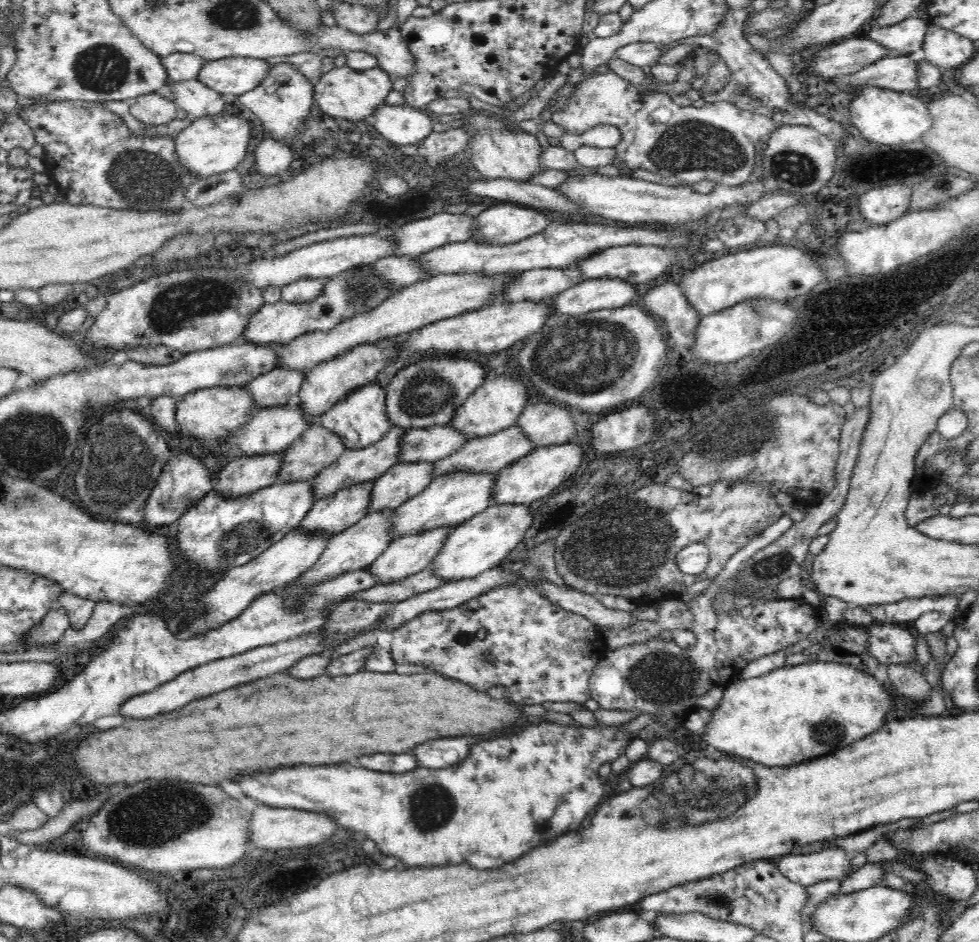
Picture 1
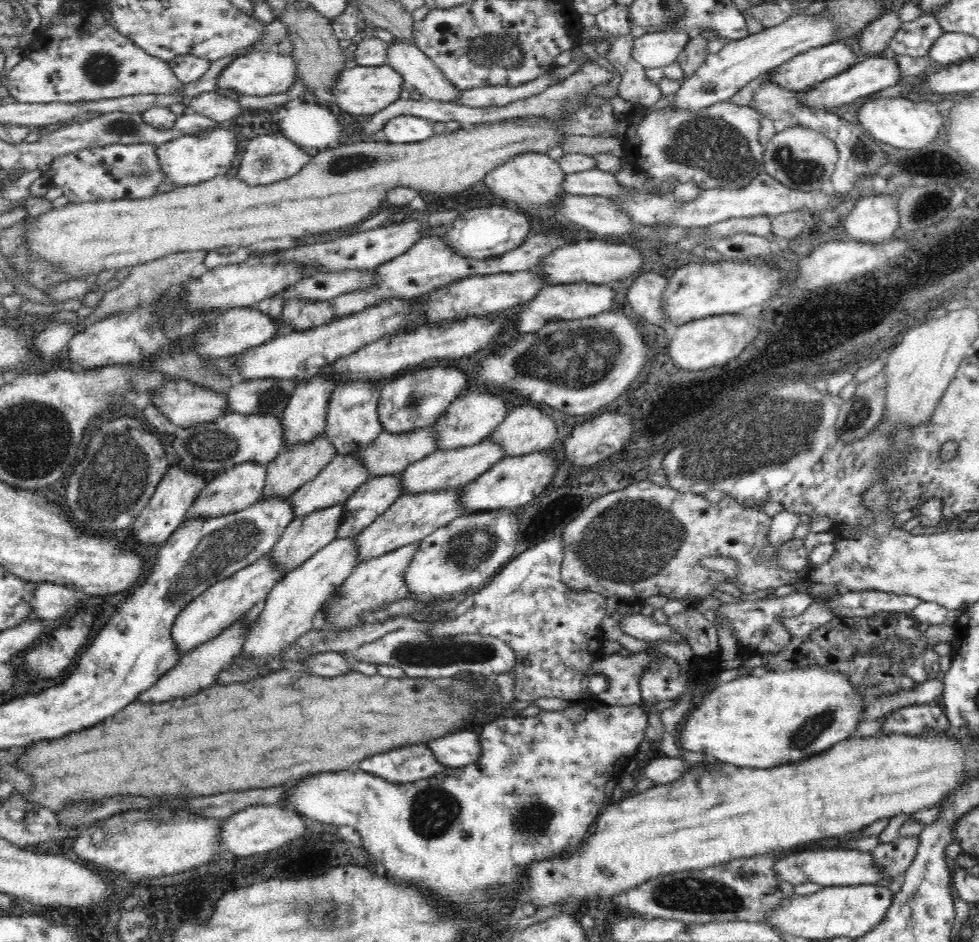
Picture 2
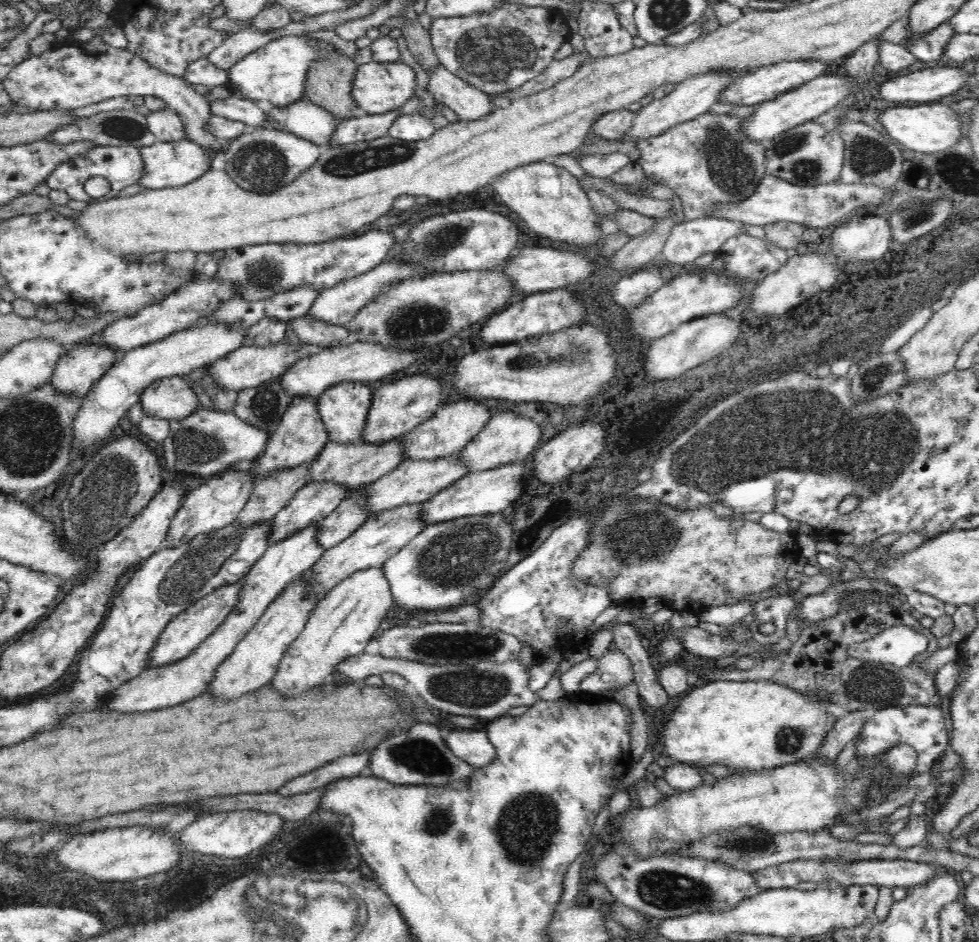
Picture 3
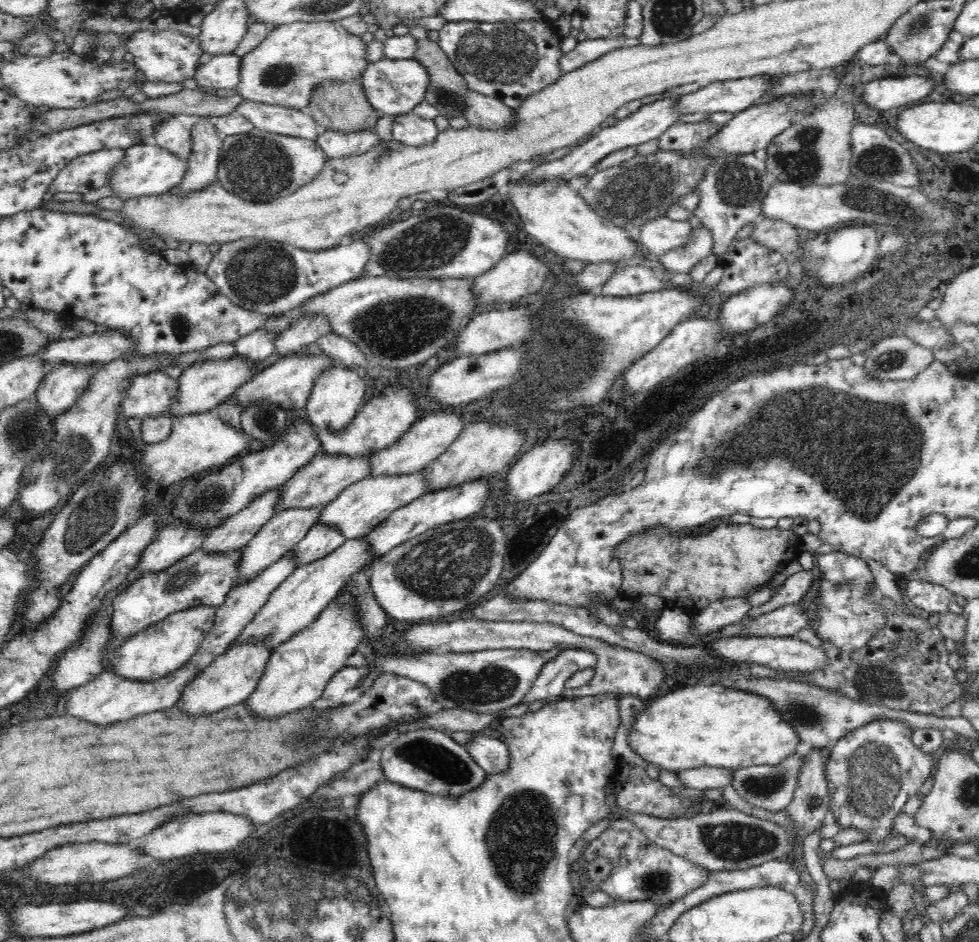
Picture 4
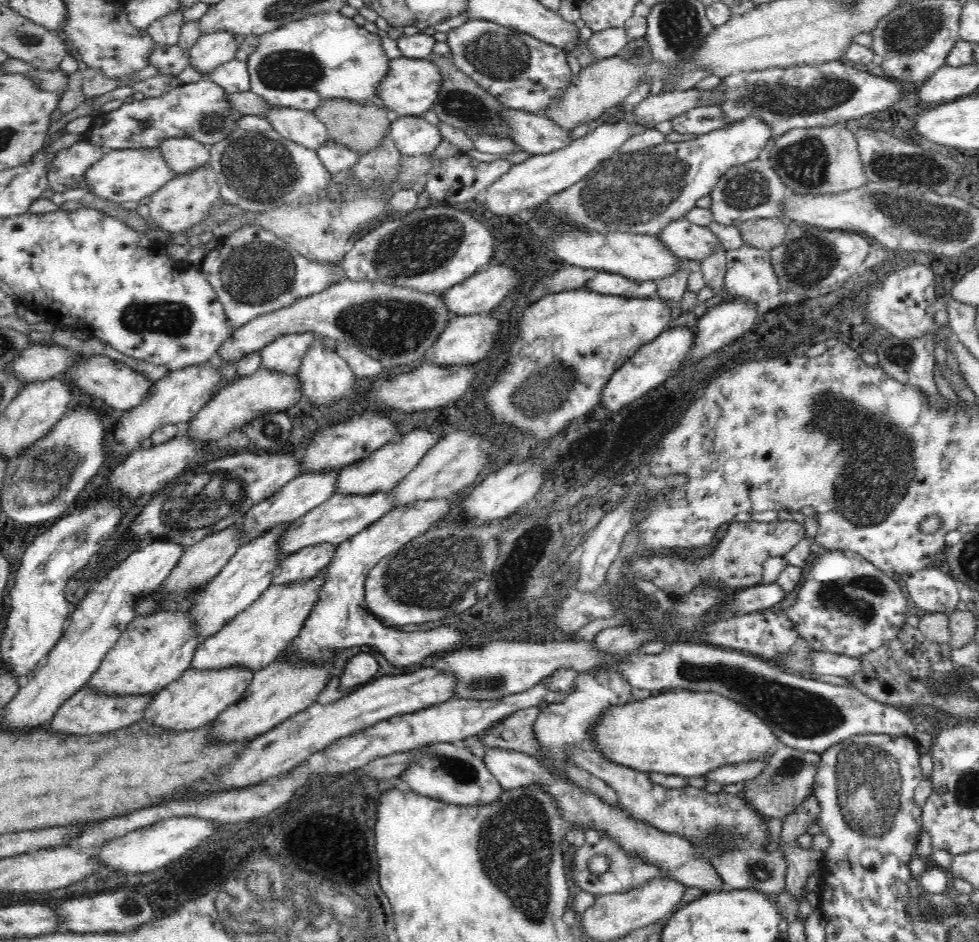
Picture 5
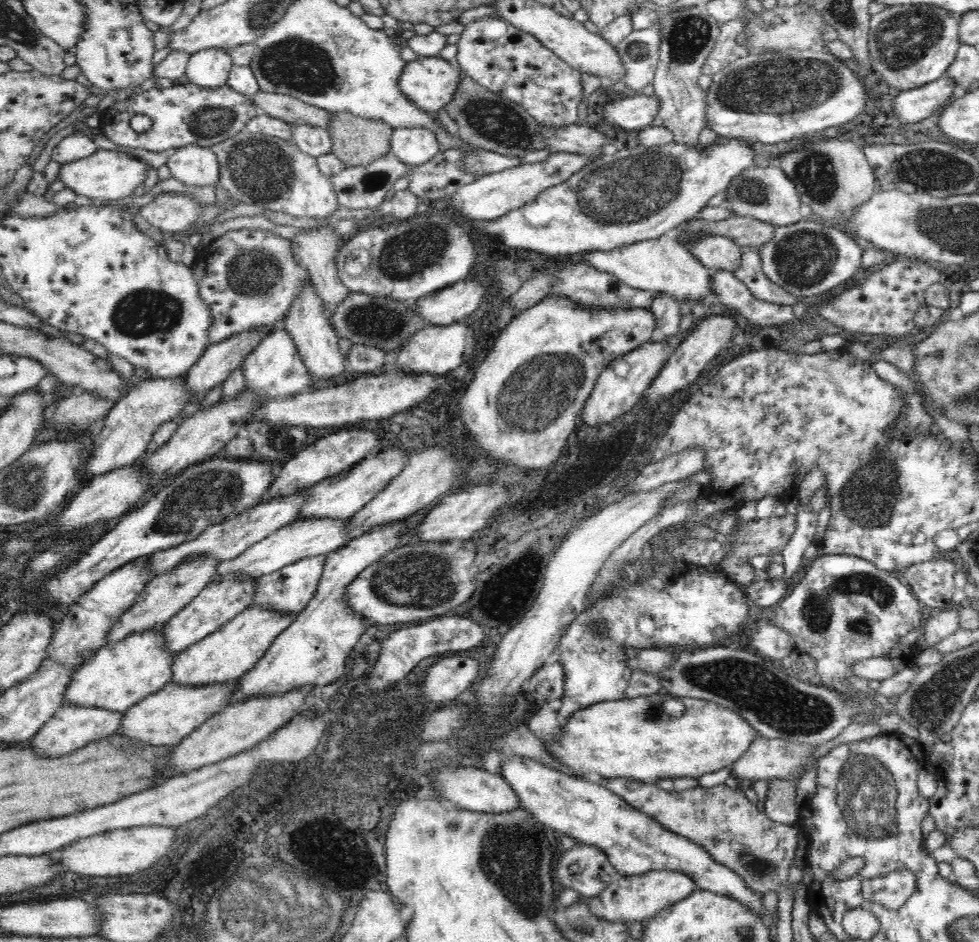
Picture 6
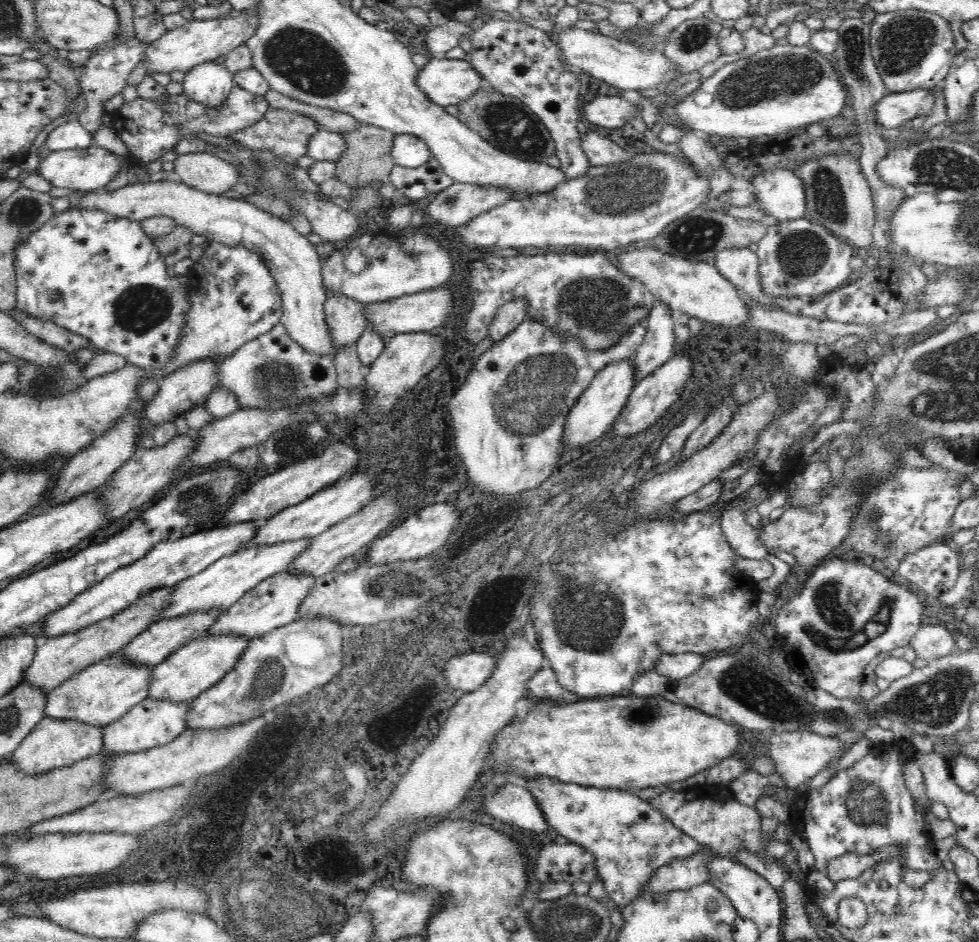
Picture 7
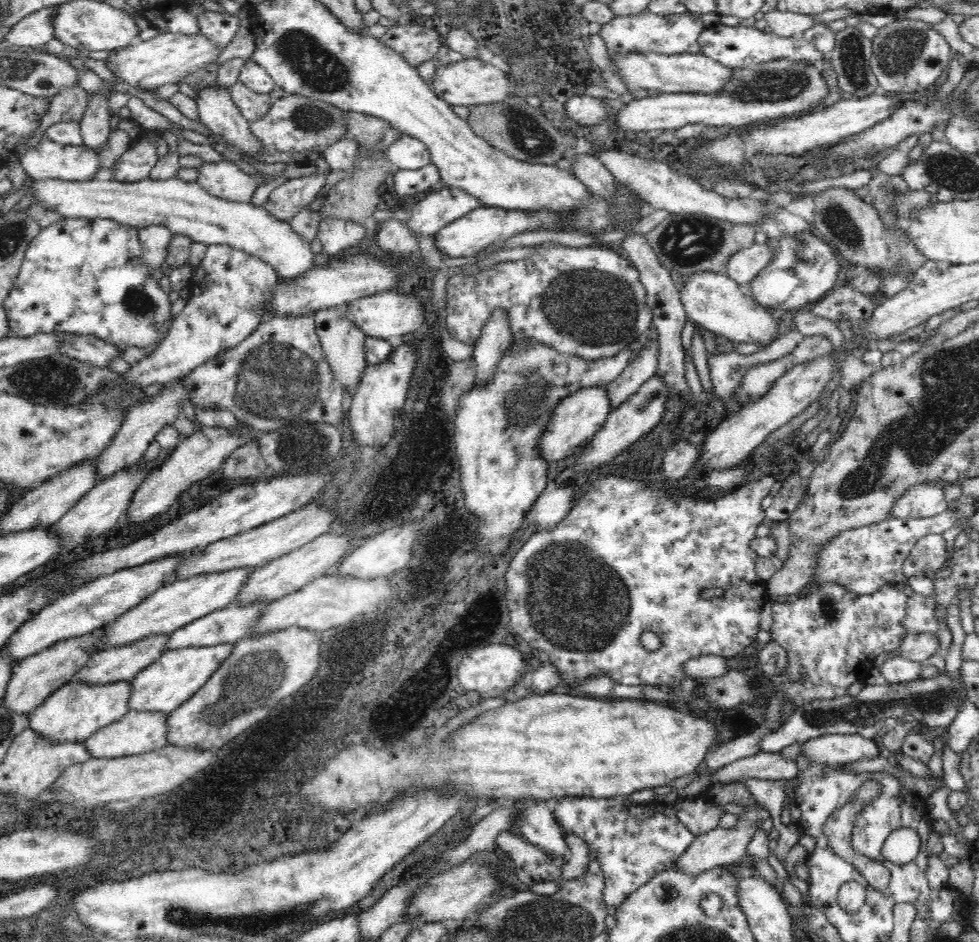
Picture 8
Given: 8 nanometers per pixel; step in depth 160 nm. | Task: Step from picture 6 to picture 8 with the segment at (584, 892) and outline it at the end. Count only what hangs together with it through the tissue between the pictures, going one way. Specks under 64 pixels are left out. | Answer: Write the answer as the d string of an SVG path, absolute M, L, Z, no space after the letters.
M515 831L501 832L494 842L497 843L496 848L500 852L510 855L510 860L514 864L518 866L524 864L524 872L516 872L516 876L528 888L536 882L560 882L563 878L562 874L568 864L570 853L563 857L552 858Z

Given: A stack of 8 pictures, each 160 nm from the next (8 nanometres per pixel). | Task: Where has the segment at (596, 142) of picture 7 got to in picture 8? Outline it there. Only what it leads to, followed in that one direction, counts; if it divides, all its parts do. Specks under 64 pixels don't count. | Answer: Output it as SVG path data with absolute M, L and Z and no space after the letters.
M602 150L597 159L608 168L613 177L624 185L634 189L640 198L644 199L653 210L667 210L669 213L696 214L697 220L711 217L734 224L759 225L768 209L778 207L776 204L766 204L763 200L752 198L725 197L717 192L705 190L690 176L679 174L662 161L646 160L628 152L618 150Z

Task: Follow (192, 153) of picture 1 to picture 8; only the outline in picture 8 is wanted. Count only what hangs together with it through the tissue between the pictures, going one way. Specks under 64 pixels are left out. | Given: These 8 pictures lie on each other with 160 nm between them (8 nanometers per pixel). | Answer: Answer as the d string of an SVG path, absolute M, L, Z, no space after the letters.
M45 137L24 152L19 164L34 180L94 180L100 155L84 144L60 144Z

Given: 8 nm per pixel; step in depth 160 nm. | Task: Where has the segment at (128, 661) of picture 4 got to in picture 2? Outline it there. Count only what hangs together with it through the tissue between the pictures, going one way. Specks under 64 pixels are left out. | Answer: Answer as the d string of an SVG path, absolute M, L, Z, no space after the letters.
M268 553L246 568L236 571L228 579L210 586L206 591L195 596L190 604L178 613L172 626L172 639L178 645L182 656L204 642L216 638L234 622L238 622L250 608L254 608L254 604L265 601L268 593L285 576L276 566L278 563L274 563L272 555Z

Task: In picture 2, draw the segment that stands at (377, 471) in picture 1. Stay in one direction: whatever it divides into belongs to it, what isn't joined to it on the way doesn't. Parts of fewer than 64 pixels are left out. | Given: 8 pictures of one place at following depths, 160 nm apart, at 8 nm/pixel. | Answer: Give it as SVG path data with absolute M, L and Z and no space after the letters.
M353 453L337 455L313 479L293 492L290 501L294 508L295 518L304 518L304 516L312 514L312 512L322 510L322 508L330 508L334 504L346 502L358 487L371 478L370 472L366 469L361 458L355 458Z

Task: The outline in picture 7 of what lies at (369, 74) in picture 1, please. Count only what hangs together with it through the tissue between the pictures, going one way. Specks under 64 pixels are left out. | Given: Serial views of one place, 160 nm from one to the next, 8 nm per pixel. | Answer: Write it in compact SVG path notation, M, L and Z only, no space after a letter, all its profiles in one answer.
M433 56L419 69L417 85L430 101L444 108L457 106L478 89L489 87L466 58L460 60L439 56Z

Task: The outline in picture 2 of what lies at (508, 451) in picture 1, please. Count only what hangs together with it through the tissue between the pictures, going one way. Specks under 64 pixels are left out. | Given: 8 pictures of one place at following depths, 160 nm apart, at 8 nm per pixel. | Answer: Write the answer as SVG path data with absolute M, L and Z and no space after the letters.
M486 437L479 444L467 446L464 448L456 448L452 450L436 450L426 459L420 460L418 463L412 464L402 476L402 494L412 494L417 492L430 492L437 490L462 489L469 483L478 479L490 471L500 460L505 458L503 446L497 444L494 440Z

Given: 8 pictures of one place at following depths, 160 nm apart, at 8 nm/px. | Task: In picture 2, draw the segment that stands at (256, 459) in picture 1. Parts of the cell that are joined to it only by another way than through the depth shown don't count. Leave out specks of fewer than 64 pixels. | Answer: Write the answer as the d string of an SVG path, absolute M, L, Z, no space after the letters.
M244 462L230 467L224 473L220 473L198 494L194 505L190 508L188 518L210 518L210 516L226 516L240 512L244 508L250 508L262 499L262 492L267 478L267 466L256 462Z

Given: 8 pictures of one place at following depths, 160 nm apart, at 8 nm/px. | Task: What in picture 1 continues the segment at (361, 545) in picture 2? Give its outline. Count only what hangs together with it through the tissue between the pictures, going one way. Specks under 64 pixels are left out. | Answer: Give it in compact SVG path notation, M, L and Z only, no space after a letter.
M462 470L433 478L430 485L420 494L406 500L405 504L395 510L392 520L392 542L401 536L413 535L439 526L456 526L486 511L493 502L496 478L495 474L477 474Z

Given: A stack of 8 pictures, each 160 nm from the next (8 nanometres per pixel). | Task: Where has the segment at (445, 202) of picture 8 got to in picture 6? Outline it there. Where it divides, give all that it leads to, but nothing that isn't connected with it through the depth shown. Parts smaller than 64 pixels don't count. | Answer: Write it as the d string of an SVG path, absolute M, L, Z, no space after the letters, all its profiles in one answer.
M557 152L550 153L546 160L541 162L524 162L506 168L502 172L495 172L478 178L476 182L464 184L458 192L454 192L449 197L450 205L460 210L460 214L472 220L494 220L500 216L506 216L508 212L522 208L524 204L536 200L536 196L540 192L544 192L546 188L556 186L566 182L576 172L580 172L584 166L588 166L592 162L592 157L580 155L573 152Z

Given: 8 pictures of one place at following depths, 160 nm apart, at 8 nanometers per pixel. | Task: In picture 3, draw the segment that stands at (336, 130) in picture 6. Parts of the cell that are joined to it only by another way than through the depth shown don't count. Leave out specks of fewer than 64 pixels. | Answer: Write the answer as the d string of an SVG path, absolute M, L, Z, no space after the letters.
M339 52L331 57L322 57L310 66L305 82L306 97L321 108L328 110L335 118L340 120L352 119L363 114L360 112L358 103L352 99L351 88L354 82L354 75L357 71L357 64L348 55Z

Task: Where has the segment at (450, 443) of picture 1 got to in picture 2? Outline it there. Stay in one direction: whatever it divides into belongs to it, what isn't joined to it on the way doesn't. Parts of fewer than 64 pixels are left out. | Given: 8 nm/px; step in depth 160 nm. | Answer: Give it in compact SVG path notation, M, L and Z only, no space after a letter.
M430 427L392 433L383 430L364 451L354 452L361 458L371 477L400 475L412 464L426 459L439 448L436 435Z

